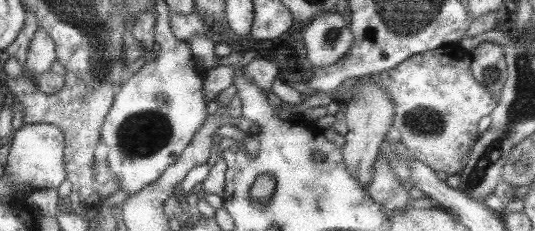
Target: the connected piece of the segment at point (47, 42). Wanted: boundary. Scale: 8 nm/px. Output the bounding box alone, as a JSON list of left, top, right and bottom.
[26,29,57,77]

